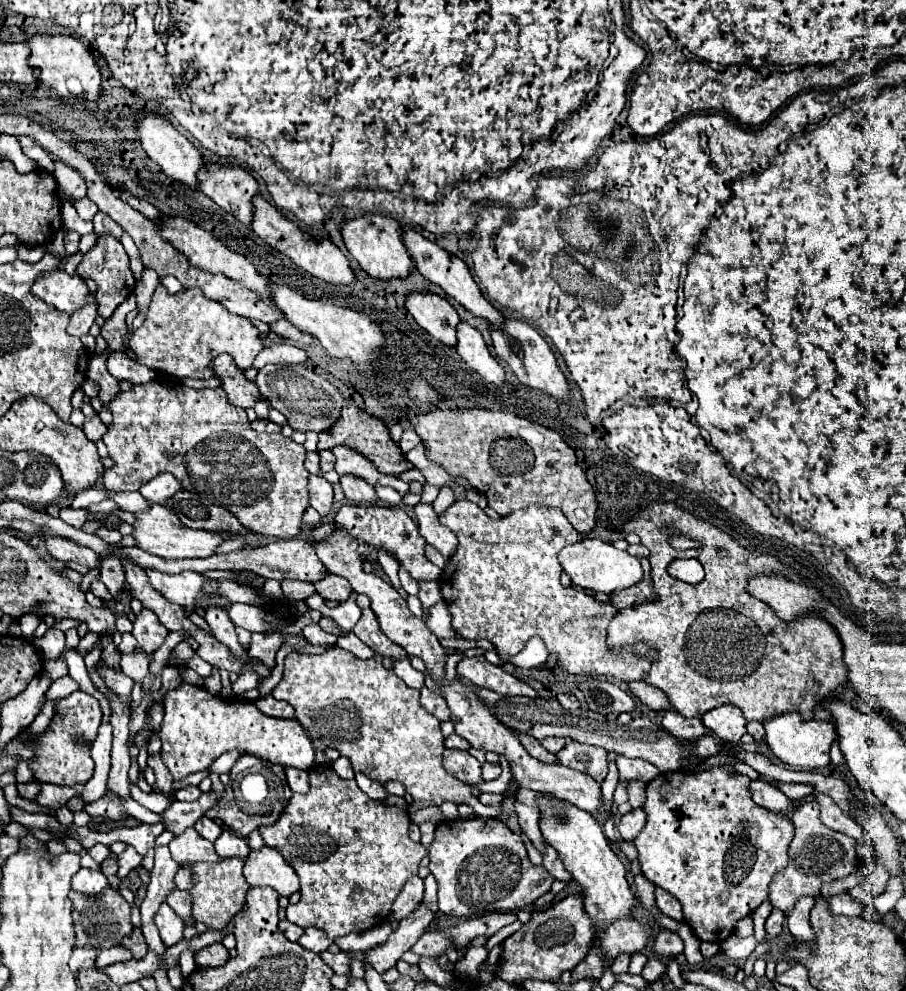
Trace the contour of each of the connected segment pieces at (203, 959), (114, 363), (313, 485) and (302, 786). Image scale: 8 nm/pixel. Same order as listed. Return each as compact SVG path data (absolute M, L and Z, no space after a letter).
M222 943L210 945L210 947L196 953L196 965L198 967L218 967L218 965L224 965L226 959L228 959L228 951Z
M110 353L106 359L106 367L110 375L114 375L116 379L126 379L134 385L144 385L156 377L152 369L136 363L126 353Z
M322 475L308 477L308 491L310 491L310 507L314 507L322 517L326 517L332 509L332 485Z
M288 767L288 769L284 769L284 773L286 773L286 781L294 793L308 791L308 773L306 771Z

